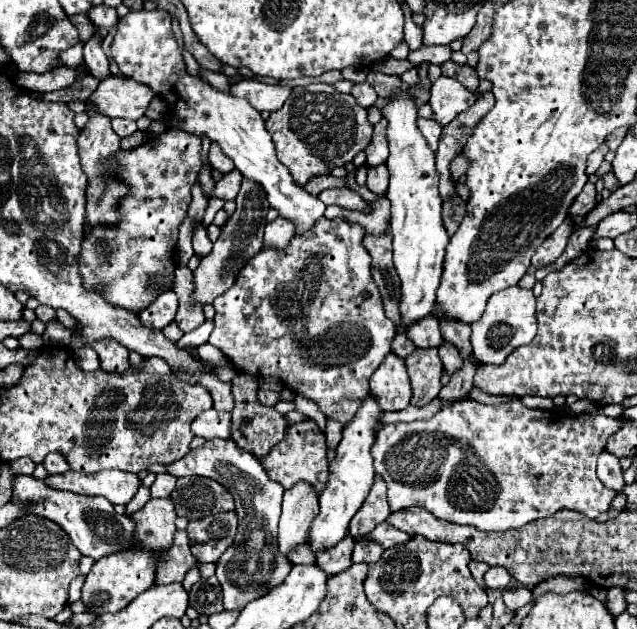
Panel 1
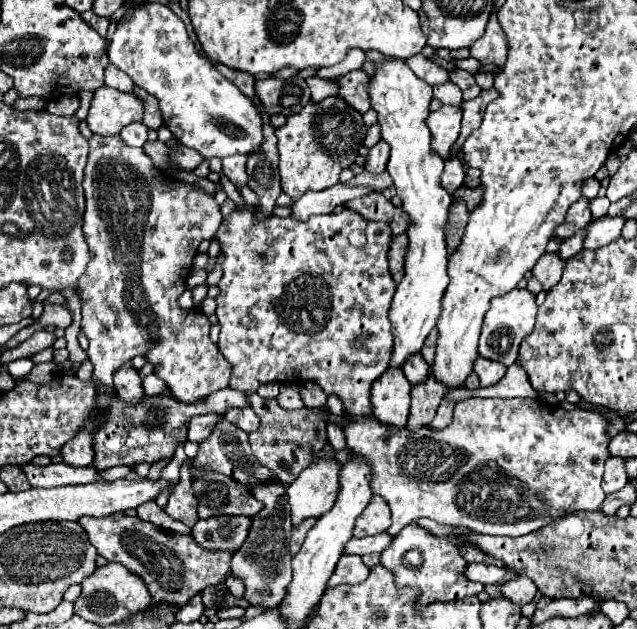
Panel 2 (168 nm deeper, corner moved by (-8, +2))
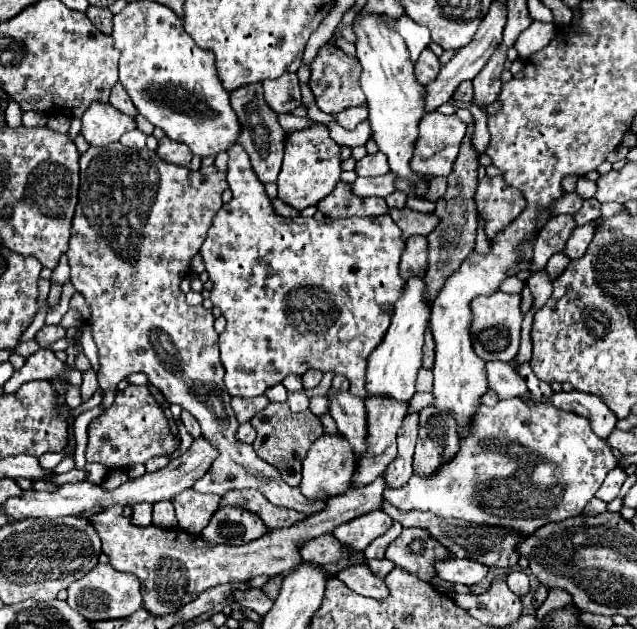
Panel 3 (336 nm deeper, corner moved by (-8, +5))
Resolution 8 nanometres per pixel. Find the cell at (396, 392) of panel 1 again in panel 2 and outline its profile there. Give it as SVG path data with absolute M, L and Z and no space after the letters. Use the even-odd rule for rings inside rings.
M386 370L372 386L374 418L392 430L402 430L410 412L410 388L402 370Z

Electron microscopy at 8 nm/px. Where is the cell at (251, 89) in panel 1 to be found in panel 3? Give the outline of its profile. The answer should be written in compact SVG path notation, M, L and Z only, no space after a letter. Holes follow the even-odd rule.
M284 73L278 79L266 79L264 85L264 99L276 113L290 113L302 105L300 81L296 73Z

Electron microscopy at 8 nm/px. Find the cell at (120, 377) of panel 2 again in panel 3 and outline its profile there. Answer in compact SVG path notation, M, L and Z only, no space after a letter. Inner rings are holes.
M128 385L120 391L114 405L90 423L86 461L102 463L108 469L124 469L128 465L146 463L156 455L170 455L176 449L178 441L174 441L168 419L160 411L158 403L154 403L148 387Z

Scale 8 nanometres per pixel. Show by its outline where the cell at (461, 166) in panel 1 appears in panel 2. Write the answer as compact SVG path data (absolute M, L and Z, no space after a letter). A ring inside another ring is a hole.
M450 158L444 166L444 172L440 176L440 182L442 182L442 188L448 190L448 194L454 194L456 188L460 188L464 184L464 168L462 168L462 160L460 158Z

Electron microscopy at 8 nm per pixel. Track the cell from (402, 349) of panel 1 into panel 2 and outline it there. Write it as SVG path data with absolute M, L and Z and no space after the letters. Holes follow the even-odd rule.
M414 354L406 364L404 364L404 374L408 378L408 382L412 382L412 386L426 382L428 374L430 374L430 366L424 362L424 358L420 354Z

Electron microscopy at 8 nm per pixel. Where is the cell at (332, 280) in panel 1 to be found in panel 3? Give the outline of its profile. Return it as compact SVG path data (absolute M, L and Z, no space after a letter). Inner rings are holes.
M234 143L228 151L228 187L232 189L234 197L230 203L222 205L222 209L216 213L214 223L208 231L206 241L200 247L200 253L206 263L206 271L210 275L210 281L214 283L210 291L210 299L214 307L218 307L226 319L226 329L220 335L220 359L226 369L224 383L230 395L242 395L242 397L258 397L264 395L264 391L276 383L280 383L286 375L304 375L306 369L318 369L322 373L332 373L332 375L344 375L350 381L350 393L354 397L366 399L366 361L370 353L382 343L386 329L390 325L390 311L402 291L404 279L398 275L398 259L402 255L404 239L400 237L398 225L390 219L390 215L378 215L378 217L346 217L346 219L314 219L314 217L282 217L272 209L272 203L264 191L264 185L258 181L254 175L246 151Z

